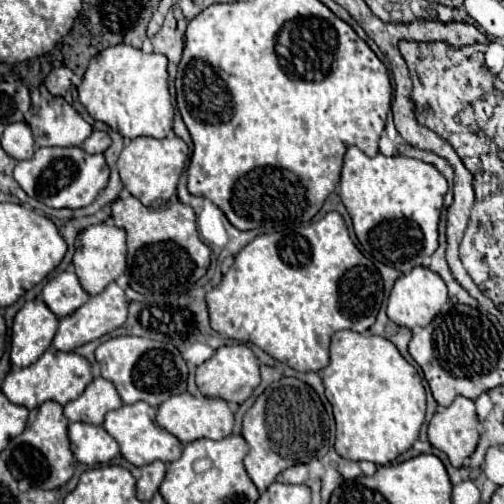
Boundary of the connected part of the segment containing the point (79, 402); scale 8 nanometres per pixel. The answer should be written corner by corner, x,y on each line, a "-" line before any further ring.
95,378
85,392
65,404
65,416
71,422
87,422
87,424
103,424
105,414
109,410
121,408
123,400
119,398
115,386
105,378

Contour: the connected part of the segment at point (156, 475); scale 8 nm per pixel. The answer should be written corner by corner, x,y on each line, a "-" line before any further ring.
151,462
141,468
141,478
137,480
137,498
141,502
149,502
153,494
159,490
163,478
165,478
167,464
165,462

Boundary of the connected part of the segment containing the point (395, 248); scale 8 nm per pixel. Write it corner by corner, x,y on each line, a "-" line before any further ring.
349,146
339,186
339,196
353,220
357,240
379,262
399,272
409,272
437,250
437,226
447,180
433,164
399,154
369,158
357,146

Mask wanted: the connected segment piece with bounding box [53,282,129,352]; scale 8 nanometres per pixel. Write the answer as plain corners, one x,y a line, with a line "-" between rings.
111,282
101,294
91,296
77,312
59,320
59,328
57,328
57,334
53,338
53,348
63,350
63,352
71,352
71,350
91,342
91,340
97,340
97,338
117,330
119,326
125,324
127,306
129,306
129,302
127,302
127,296
125,296
123,288
117,286
115,282

